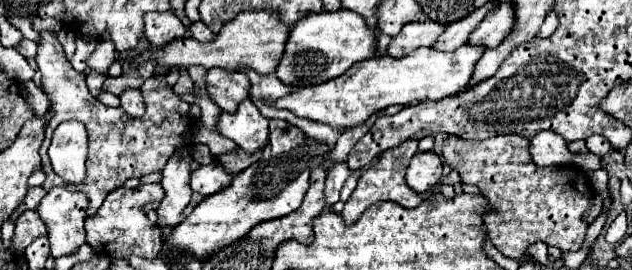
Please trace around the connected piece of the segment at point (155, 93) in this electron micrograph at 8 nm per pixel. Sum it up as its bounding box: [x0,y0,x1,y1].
[35,32,193,216]

